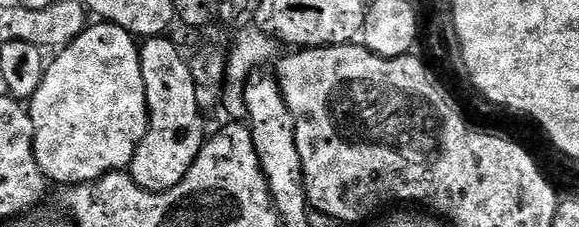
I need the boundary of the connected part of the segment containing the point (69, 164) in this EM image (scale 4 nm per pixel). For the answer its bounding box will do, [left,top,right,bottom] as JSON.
[28,23,150,187]

